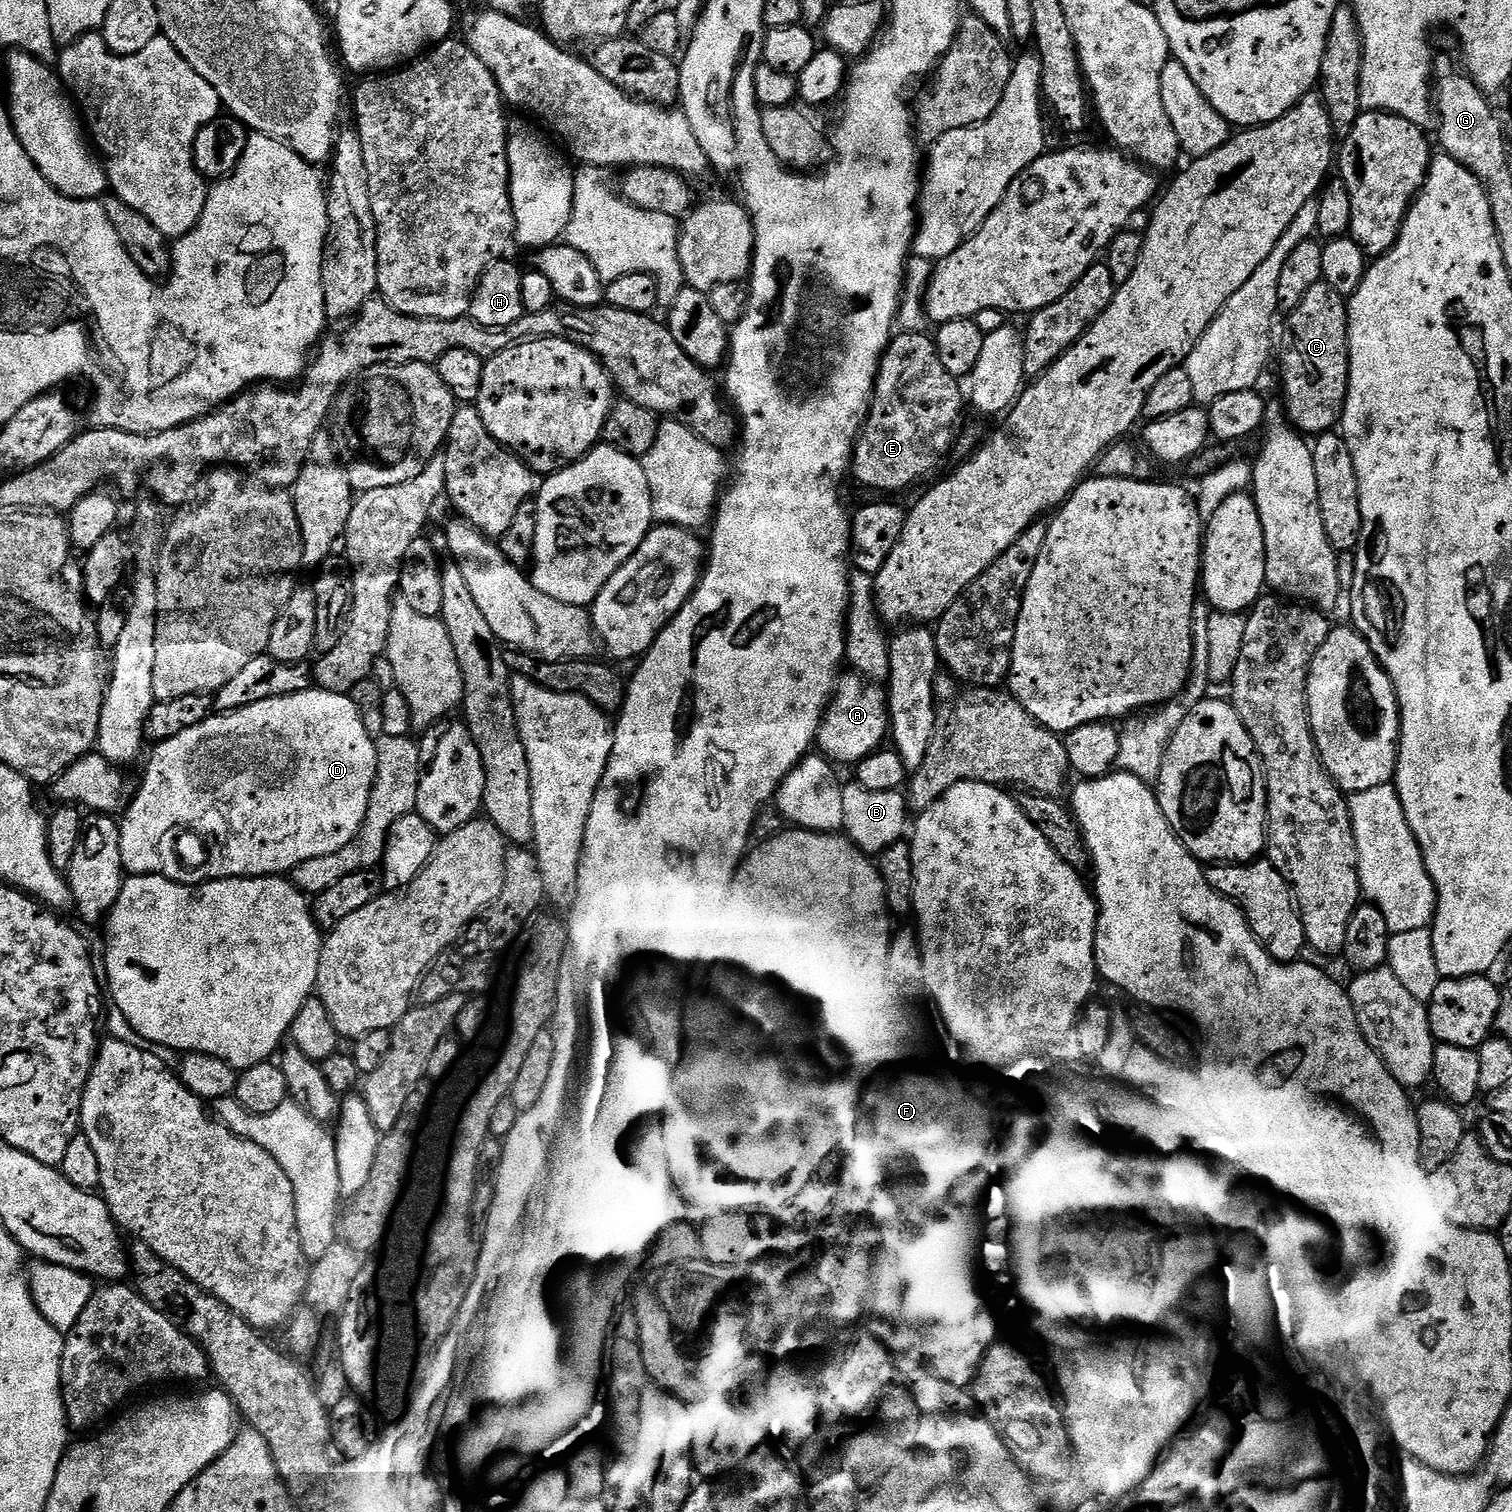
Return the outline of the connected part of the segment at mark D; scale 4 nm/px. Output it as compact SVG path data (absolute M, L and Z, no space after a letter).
M315 686L304 692L266 698L262 702L242 706L233 712L213 714L208 719L198 722L198 726L190 726L190 730L174 734L174 738L159 741L153 748L156 749L148 760L144 781L141 782L140 788L138 784L131 804L119 821L122 862L125 873L134 876L164 876L180 884L187 883L188 880L183 866L180 865L180 856L176 853L176 839L183 828L197 832L208 843L207 879L225 880L231 876L284 876L302 862L334 854L353 840L366 816L372 786L376 781L376 740L370 734L366 734L366 726L362 726L362 717L358 715L358 706L354 706L351 695L327 692L325 688Z

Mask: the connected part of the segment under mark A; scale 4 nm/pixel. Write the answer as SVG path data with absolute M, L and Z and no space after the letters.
M841 675L836 691L832 693L832 699L828 702L828 708L824 711L824 718L820 722L819 751L836 762L863 760L869 753L881 747L883 740L880 739L883 736L885 739L890 732L888 697L885 689L883 687L880 689L876 685L879 683L869 682L863 675L855 675Z

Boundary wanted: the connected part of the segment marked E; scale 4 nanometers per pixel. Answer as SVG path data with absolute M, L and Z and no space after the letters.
M900 332L893 335L888 349L880 359L876 375L876 389L872 395L872 411L861 431L854 449L854 476L872 488L881 488L881 493L896 494L899 488L908 488L928 476L944 460L944 455L953 451L958 439L956 427L966 406L966 392L960 389L961 381L946 370L936 349L936 341L924 332Z

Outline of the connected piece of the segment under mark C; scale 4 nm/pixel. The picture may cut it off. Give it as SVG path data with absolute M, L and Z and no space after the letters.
M1321 282L1306 293L1287 320L1292 335L1284 356L1283 407L1287 419L1304 434L1335 429L1348 397L1348 300L1334 286Z

